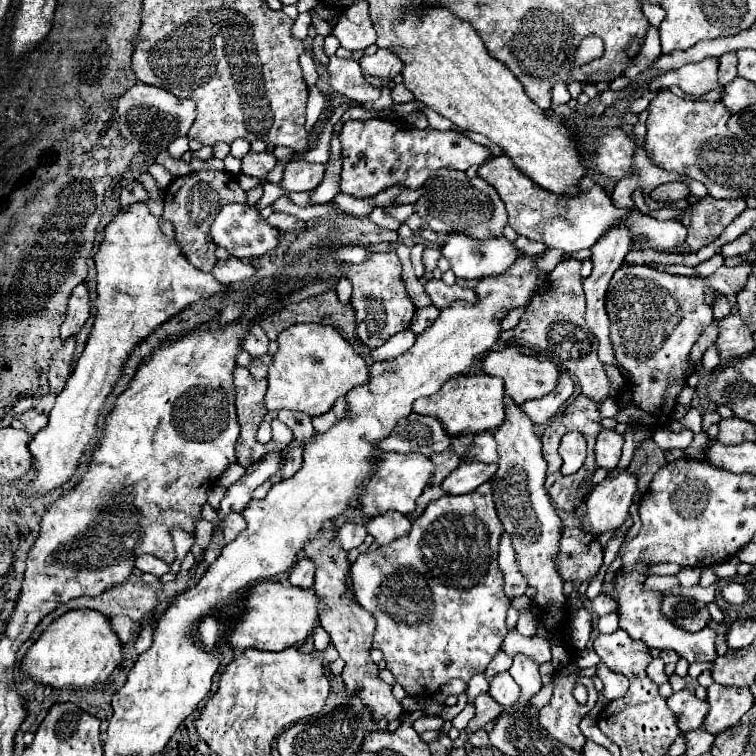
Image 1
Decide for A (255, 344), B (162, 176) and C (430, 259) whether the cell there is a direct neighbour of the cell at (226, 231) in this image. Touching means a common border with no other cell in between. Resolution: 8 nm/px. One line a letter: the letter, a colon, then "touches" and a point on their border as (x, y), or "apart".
A: apart
B: apart
C: apart

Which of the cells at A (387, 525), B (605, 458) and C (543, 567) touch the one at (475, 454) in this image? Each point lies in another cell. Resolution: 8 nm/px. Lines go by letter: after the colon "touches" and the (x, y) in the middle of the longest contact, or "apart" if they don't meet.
A: apart
B: apart
C: touches (496, 448)

